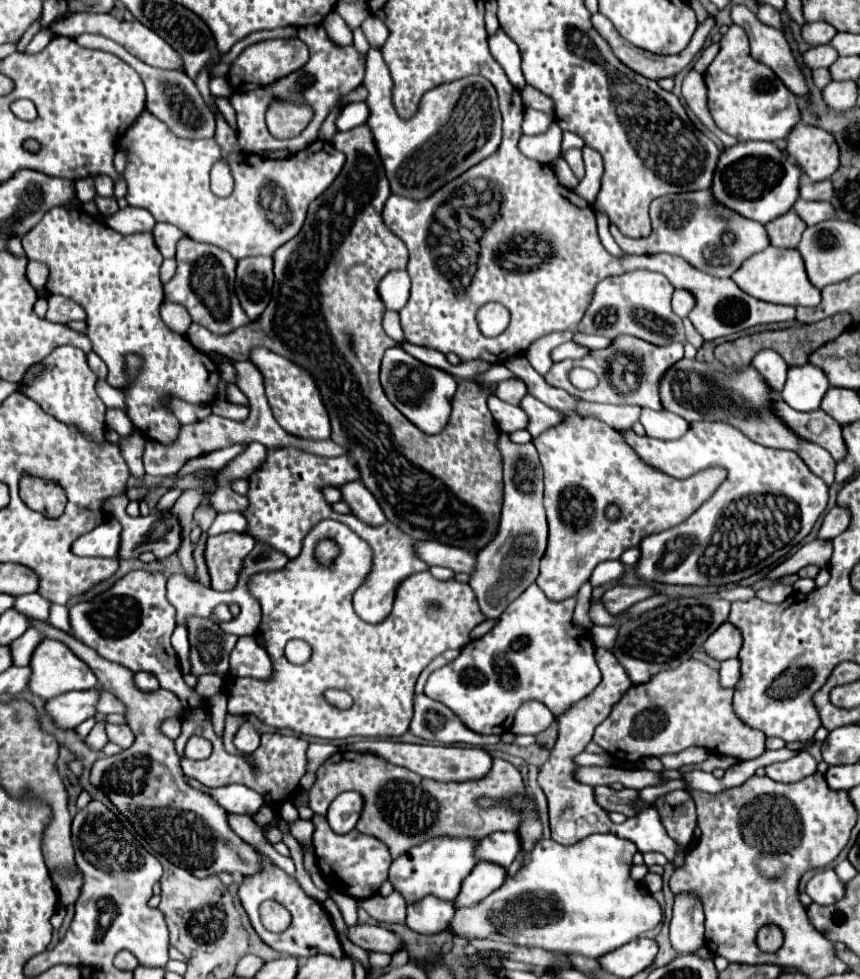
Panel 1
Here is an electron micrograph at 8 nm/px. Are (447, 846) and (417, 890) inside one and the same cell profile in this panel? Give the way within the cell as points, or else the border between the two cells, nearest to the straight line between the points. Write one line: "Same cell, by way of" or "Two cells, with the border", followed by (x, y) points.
Same cell, by way of (428, 868)

